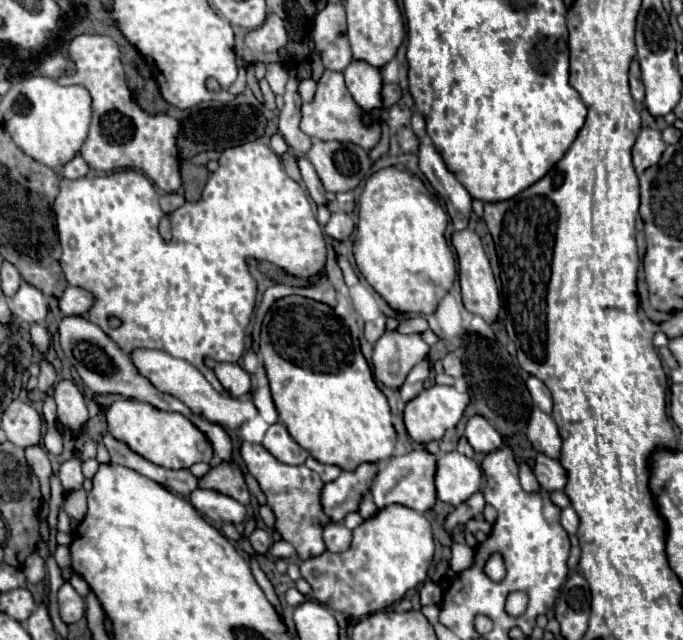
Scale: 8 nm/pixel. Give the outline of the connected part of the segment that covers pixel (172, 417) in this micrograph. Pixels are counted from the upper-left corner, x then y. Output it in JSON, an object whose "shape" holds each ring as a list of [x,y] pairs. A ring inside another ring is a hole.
{"shape":[[[122,398],[108,408],[106,422],[108,432],[116,440],[126,442],[134,452],[138,452],[152,464],[178,470],[178,468],[190,468],[196,462],[212,460],[213,448],[208,438],[188,418],[184,418],[178,412],[164,412],[146,402],[138,402],[134,398]]]}

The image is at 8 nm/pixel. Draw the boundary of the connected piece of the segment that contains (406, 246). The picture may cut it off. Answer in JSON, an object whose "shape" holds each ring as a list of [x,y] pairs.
{"shape":[[[396,166],[378,170],[366,180],[366,186],[360,194],[358,218],[360,222],[356,226],[353,253],[360,274],[392,310],[400,314],[434,314],[440,300],[448,294],[456,280],[456,260],[444,238],[448,216],[426,190],[424,182],[406,170],[398,170]]]}

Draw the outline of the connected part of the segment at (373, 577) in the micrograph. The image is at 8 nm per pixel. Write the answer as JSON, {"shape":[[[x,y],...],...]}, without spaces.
{"shape":[[[392,504],[354,530],[350,550],[340,554],[326,550],[320,556],[308,558],[300,562],[300,574],[312,586],[312,596],[320,604],[362,618],[402,600],[410,588],[422,584],[432,556],[434,540],[430,522],[412,508]]]}

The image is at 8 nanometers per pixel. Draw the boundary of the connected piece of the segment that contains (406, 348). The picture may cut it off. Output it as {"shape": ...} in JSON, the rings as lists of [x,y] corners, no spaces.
{"shape":[[[386,332],[374,344],[374,378],[384,386],[398,390],[408,372],[428,356],[430,346],[420,338],[420,334],[398,334]]]}

